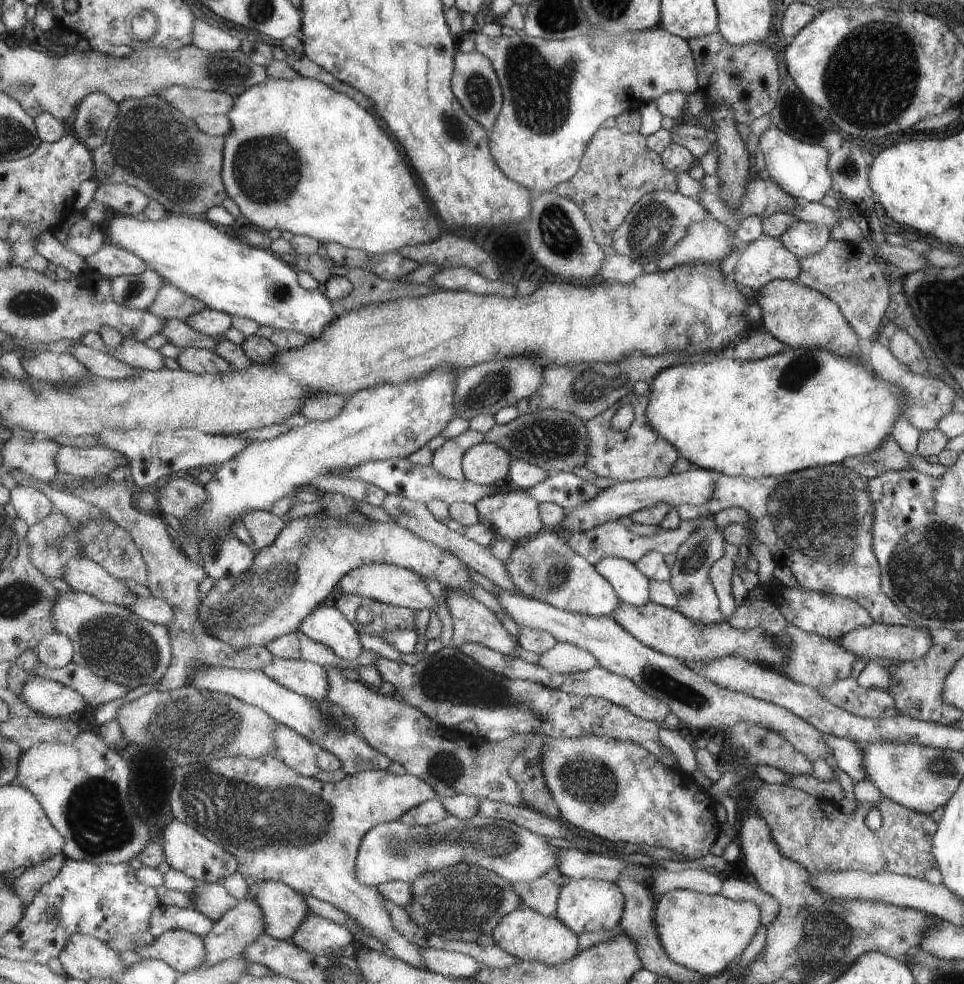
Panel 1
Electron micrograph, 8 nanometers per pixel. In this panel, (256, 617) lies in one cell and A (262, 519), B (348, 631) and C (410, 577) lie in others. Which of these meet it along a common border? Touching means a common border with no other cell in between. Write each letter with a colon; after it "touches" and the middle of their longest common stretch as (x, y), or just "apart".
A: touches (275, 540)
B: touches (306, 617)
C: touches (380, 562)

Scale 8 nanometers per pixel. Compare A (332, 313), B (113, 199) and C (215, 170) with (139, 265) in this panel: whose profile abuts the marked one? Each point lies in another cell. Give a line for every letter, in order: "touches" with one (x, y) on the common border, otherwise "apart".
A: touches (131, 252)
B: apart
C: apart

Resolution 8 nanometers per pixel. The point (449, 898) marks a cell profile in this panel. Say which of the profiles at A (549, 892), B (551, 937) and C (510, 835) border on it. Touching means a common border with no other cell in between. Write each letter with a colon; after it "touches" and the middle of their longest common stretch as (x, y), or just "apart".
A: touches (516, 894)
B: touches (503, 916)
C: touches (467, 864)

